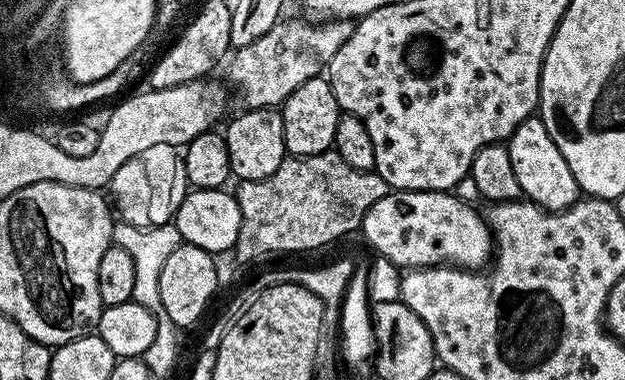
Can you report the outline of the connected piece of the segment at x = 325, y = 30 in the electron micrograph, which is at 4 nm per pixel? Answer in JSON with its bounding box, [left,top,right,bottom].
[227,18,354,108]

